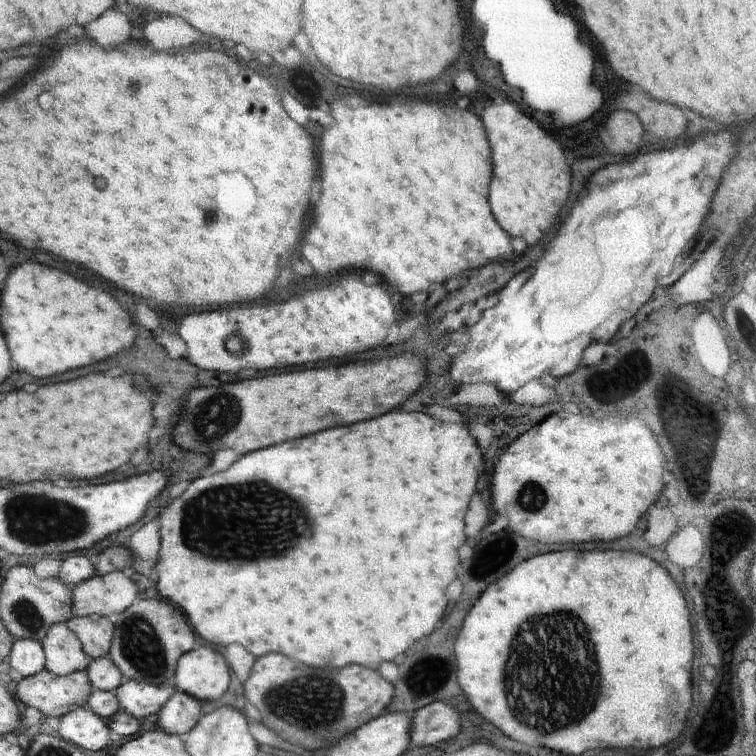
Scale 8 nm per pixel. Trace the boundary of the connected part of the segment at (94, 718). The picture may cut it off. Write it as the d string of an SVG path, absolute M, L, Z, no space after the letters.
M88 705L74 708L60 718L58 733L62 740L89 751L104 750L110 742L107 721L90 710Z

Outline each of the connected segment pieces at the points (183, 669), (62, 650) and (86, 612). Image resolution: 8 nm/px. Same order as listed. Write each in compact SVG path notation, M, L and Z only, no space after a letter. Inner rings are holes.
M196 645L194 650L183 654L178 659L174 676L174 687L176 691L188 693L202 702L206 700L216 701L228 690L230 675L233 675L230 671L225 655L216 652L214 648Z
M66 623L52 624L41 645L45 654L45 668L60 676L86 671L93 660L84 654L80 639Z
M122 571L108 572L104 576L95 574L86 582L80 582L73 586L72 612L74 617L98 615L109 617L112 614L124 612L138 598L138 586L130 577L126 577Z

